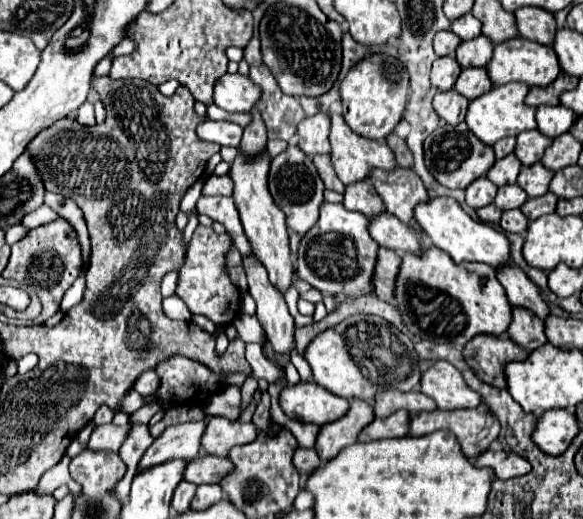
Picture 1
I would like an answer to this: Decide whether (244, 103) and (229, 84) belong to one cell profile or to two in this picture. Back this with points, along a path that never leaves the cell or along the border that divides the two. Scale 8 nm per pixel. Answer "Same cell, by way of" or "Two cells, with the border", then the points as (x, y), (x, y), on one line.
Same cell, by way of (243, 103)

